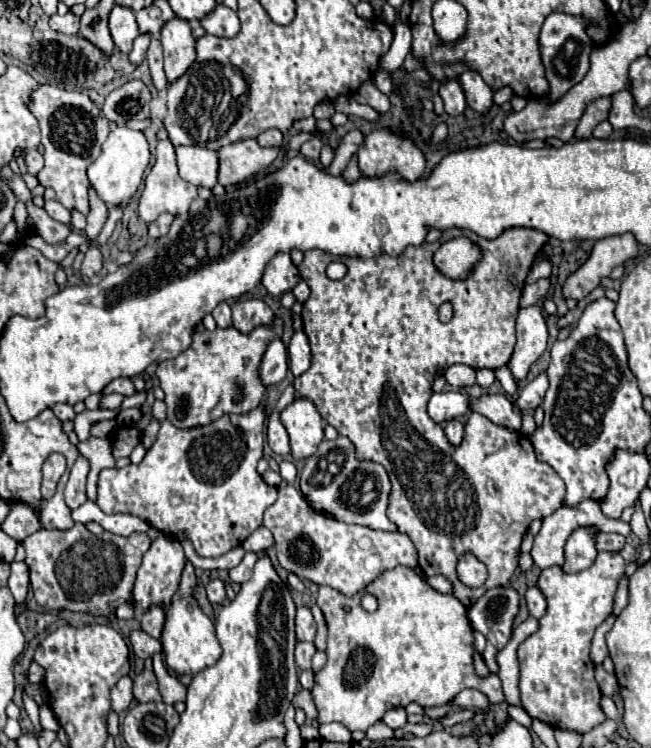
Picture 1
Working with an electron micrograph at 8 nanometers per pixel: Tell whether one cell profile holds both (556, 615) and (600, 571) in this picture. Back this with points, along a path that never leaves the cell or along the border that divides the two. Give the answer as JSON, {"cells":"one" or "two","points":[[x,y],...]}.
{"cells":"one","points":[[562,622]]}

